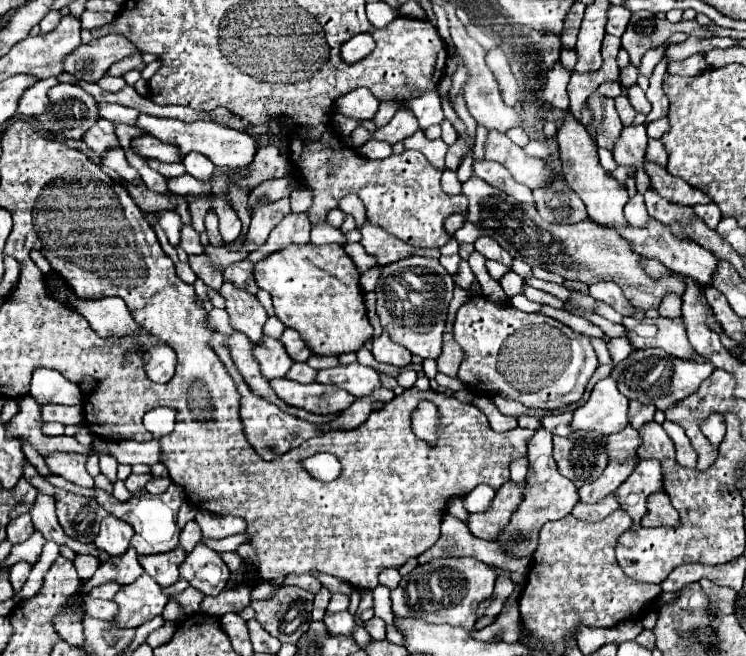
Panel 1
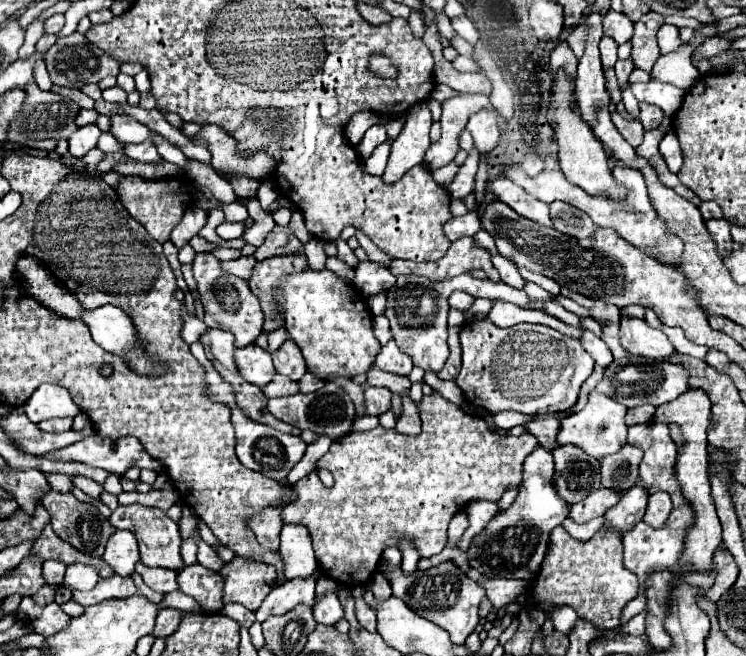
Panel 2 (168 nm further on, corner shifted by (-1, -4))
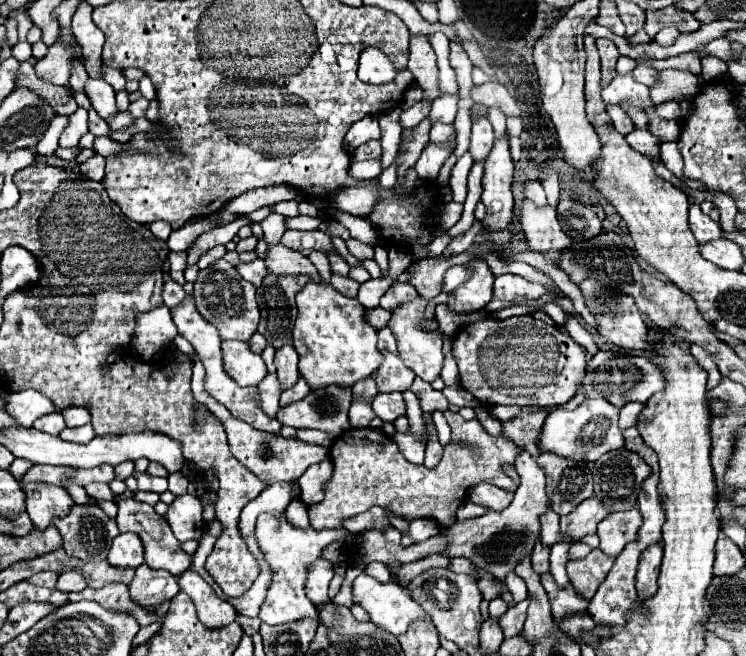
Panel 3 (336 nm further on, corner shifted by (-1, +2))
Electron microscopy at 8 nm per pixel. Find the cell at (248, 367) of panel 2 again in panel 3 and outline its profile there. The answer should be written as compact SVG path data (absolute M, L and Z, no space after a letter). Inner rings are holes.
M223 341L223 365L225 371L241 385L257 385L265 375L267 367L261 355L251 351L245 341Z

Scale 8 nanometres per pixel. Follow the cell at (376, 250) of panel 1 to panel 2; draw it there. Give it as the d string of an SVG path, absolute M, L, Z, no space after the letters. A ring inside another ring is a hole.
M461 237L453 241L449 253L435 263L433 261L417 263L403 259L393 259L391 263L391 273L395 275L423 275L431 281L445 281L471 269L483 269L487 273L487 279L495 283L501 281L497 269L491 265L491 253L487 249L481 249L473 241L473 237Z

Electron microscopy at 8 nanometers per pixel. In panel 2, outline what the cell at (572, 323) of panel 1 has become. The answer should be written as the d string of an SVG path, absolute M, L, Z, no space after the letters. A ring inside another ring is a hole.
M495 301L493 303L493 309L489 313L489 319L495 325L499 325L501 329L503 327L513 327L517 323L543 323L543 325L553 327L555 331L559 331L563 335L569 335L569 337L575 337L575 339L581 337L581 329L571 327L571 325L565 325L563 321L547 315L545 311L531 311L531 309L523 309L523 307L505 303L505 301Z

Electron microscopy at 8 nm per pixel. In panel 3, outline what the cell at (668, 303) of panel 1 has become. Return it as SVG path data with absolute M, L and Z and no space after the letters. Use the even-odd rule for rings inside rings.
M691 345L691 353L693 353L693 357L697 359L697 363L709 373L707 389L713 389L715 383L719 383L719 375L721 375L721 373L719 373L719 367L717 367L717 363L715 363L713 353L705 351L701 345Z

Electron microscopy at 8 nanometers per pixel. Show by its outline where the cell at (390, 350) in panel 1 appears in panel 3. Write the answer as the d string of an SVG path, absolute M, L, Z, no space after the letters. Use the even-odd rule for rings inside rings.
M383 351L385 361L381 363L381 367L375 373L379 391L383 393L391 393L391 391L405 391L411 387L415 373L411 369L407 369L407 365L403 363L403 359L391 351Z

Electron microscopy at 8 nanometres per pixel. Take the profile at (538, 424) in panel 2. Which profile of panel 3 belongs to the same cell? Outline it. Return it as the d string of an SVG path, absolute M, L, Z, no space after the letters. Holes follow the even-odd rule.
M535 411L535 413L521 413L513 417L511 421L503 423L503 437L515 439L519 447L529 451L531 455L539 455L539 435L543 429L543 423L547 419L547 411Z

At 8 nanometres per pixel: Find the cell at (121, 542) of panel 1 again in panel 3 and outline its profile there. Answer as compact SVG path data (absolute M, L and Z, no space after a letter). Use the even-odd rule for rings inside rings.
M119 533L109 549L107 561L113 567L139 567L143 563L143 545L135 533Z

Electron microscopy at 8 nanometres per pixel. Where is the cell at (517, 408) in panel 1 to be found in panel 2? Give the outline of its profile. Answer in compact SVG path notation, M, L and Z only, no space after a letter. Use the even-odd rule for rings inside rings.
M499 411L497 415L493 415L493 421L499 429L511 429L515 425L525 425L531 419L533 419L531 415L523 415L523 413L517 413L517 411Z

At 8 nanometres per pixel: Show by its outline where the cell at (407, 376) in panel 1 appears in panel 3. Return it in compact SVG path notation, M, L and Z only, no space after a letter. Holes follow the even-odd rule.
M413 431L397 433L397 435L393 435L393 441L399 445L399 449L401 449L401 453L405 455L407 461L419 463L419 465L423 463L423 459L425 459L425 443L419 441Z

